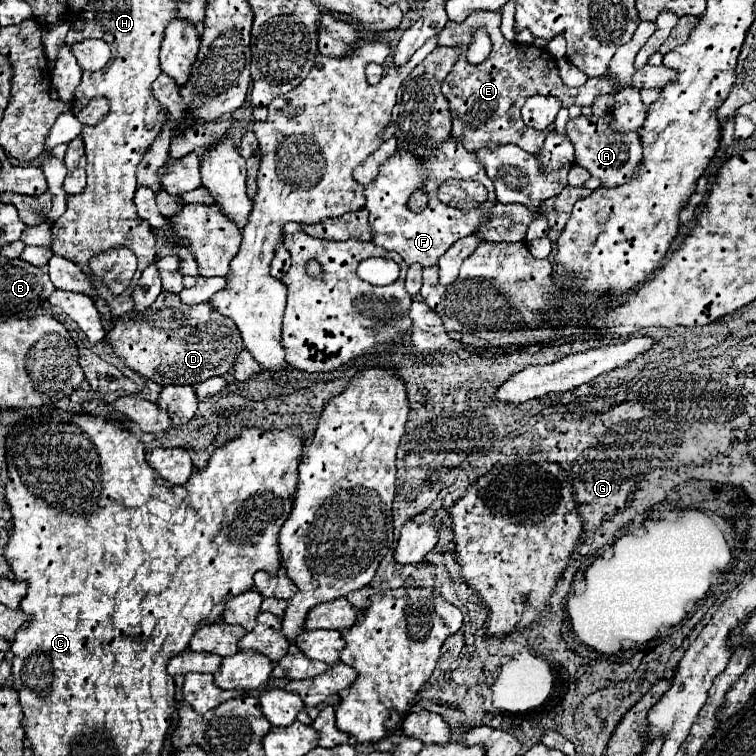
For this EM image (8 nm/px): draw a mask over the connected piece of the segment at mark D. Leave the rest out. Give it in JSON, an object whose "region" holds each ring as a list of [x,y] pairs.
{"region":[[[167,291],[145,311],[143,319],[131,317],[125,323],[117,321],[117,327],[107,333],[105,343],[111,345],[127,367],[159,385],[197,385],[209,377],[221,377],[229,373],[237,355],[243,351],[239,331],[229,317],[217,315],[209,303],[185,307],[175,293]]]}

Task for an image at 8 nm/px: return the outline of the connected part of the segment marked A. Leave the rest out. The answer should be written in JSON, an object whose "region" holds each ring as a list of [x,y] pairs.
{"region":[[[607,113],[601,117],[579,115],[577,119],[567,121],[567,137],[575,147],[575,163],[587,169],[593,177],[601,179],[603,187],[615,187],[615,185],[627,183],[641,159],[639,135],[635,131],[613,133],[609,127],[611,121],[613,121],[613,113]]]}

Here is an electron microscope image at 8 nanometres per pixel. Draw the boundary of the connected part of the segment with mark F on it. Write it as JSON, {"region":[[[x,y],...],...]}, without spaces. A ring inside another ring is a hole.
{"region":[[[449,137],[443,143],[435,145],[435,151],[429,159],[415,157],[415,155],[407,153],[403,147],[397,147],[397,151],[379,167],[377,179],[365,187],[365,199],[367,199],[365,209],[369,211],[369,227],[375,235],[373,243],[385,247],[387,251],[397,251],[407,265],[413,265],[413,263],[419,263],[423,267],[437,265],[439,257],[455,241],[477,231],[477,223],[481,223],[481,219],[485,219],[485,209],[481,209],[481,207],[457,211],[437,199],[437,189],[443,181],[447,181],[451,177],[463,179],[463,175],[467,175],[467,179],[475,179],[485,185],[487,199],[483,205],[493,207],[493,203],[497,201],[495,191],[493,191],[493,181],[487,177],[477,155],[469,153],[465,147],[461,147],[461,143],[457,143],[457,139]],[[417,189],[425,191],[425,195],[429,195],[429,203],[421,213],[411,213],[407,209],[407,201],[409,201],[409,195]]]}

